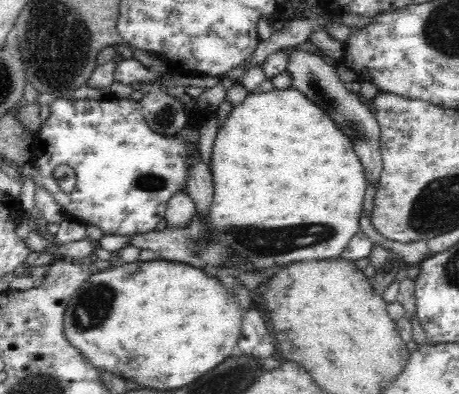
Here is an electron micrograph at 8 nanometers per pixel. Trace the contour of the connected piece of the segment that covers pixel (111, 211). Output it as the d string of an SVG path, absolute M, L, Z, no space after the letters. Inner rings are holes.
M113 96L103 97L100 100L94 99L80 99L71 100L70 98L56 98L54 101L49 103L50 115L41 123L41 128L34 135L33 139L33 149L31 157L31 167L34 167L34 173L31 174L34 184L38 188L46 188L46 191L52 194L52 197L58 202L58 206L62 209L62 214L65 217L72 219L82 220L86 223L92 223L99 227L104 234L108 235L134 235L137 233L148 233L155 229L156 225L165 218L167 211L168 199L178 193L178 191L183 191L185 189L186 182L186 166L190 165L190 155L192 155L192 149L198 148L198 141L200 141L200 125L208 116L207 111L201 111L196 109L193 114L188 114L189 120L186 125L182 126L180 132L171 135L170 137L160 135L146 123L143 113L141 112L141 102L133 100L132 98L117 98ZM58 165L70 165L76 173L76 184L72 192L66 193L58 187L58 183L54 178L54 169Z

